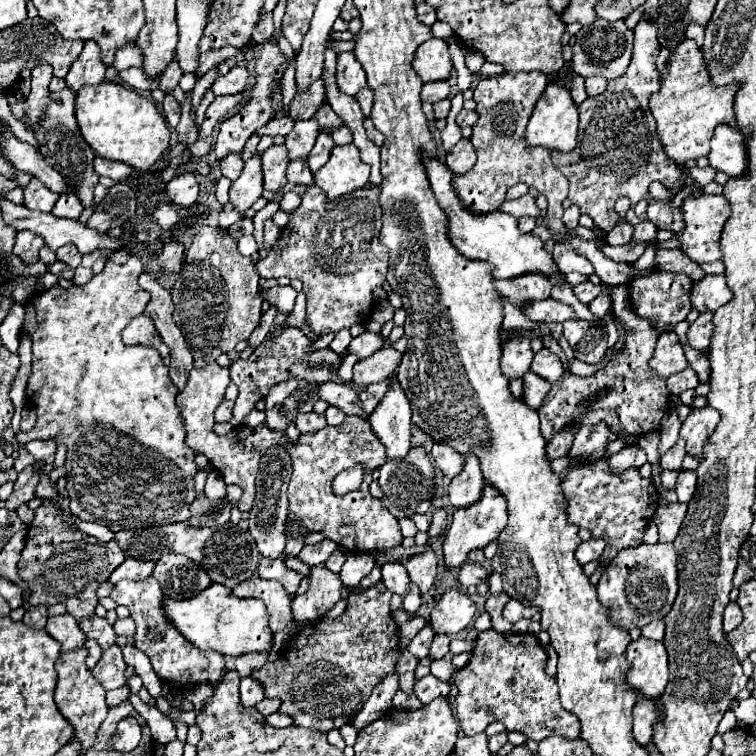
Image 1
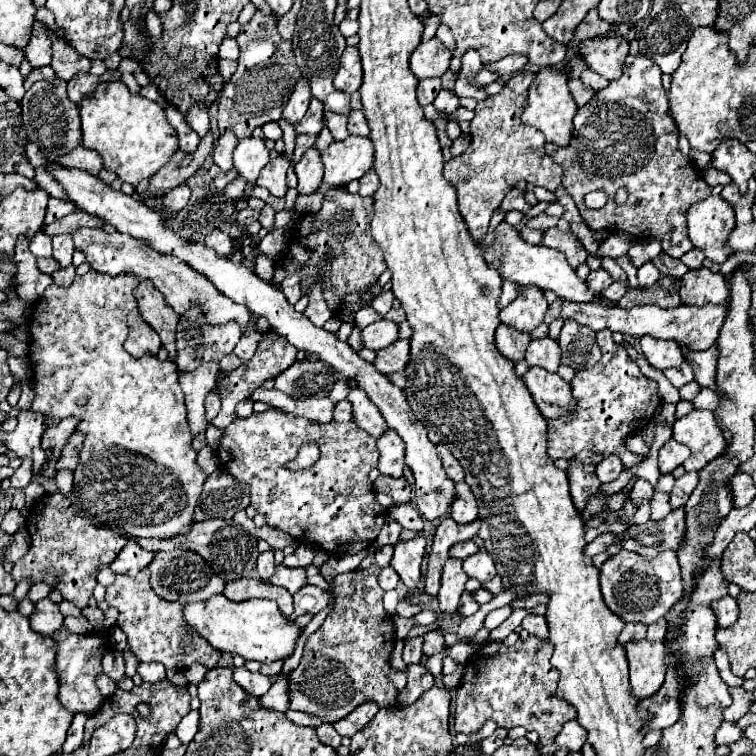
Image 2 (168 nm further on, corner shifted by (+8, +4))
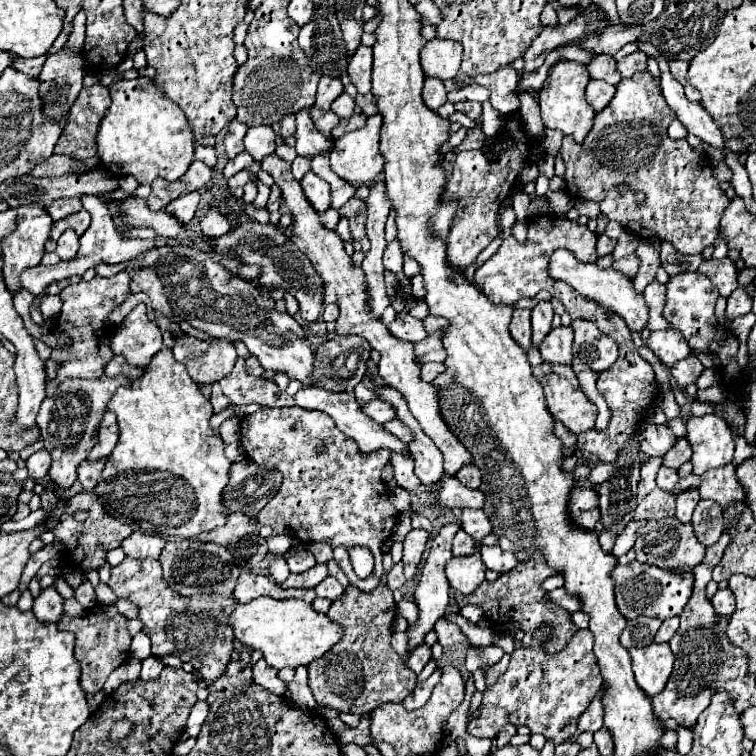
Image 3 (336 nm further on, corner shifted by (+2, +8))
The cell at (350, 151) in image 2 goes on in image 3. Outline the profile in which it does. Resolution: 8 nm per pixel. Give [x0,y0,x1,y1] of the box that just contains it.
[330,117,384,185]

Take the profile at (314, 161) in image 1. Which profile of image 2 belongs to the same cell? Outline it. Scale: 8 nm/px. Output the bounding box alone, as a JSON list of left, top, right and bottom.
[294,147,322,195]

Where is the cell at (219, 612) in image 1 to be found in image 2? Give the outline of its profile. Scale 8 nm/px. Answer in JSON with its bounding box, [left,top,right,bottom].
[184,595,304,663]

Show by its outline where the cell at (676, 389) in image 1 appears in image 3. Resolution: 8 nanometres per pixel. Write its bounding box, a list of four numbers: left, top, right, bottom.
[670,355,704,387]

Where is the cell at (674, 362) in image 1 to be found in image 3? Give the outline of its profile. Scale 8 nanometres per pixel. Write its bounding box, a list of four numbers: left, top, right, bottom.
[646,329,692,367]

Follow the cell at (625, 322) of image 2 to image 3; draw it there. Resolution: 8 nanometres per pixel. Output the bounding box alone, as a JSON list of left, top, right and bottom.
[718,287,752,329]

